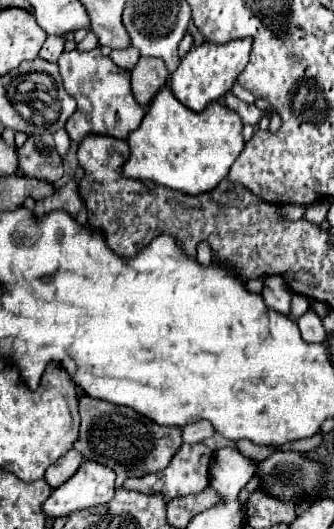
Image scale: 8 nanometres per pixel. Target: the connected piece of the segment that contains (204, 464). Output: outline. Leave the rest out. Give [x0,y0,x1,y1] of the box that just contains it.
[148,444,212,500]

